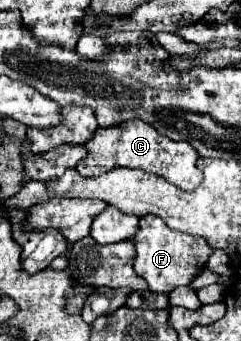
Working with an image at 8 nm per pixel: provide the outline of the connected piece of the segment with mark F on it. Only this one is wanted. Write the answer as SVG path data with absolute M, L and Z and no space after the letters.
M152 214L140 218L140 228L132 240L138 252L134 260L134 270L148 282L148 290L152 292L168 294L176 286L190 286L190 282L202 274L208 256L212 254L212 248L208 248L208 242L204 238L170 230L164 220Z

